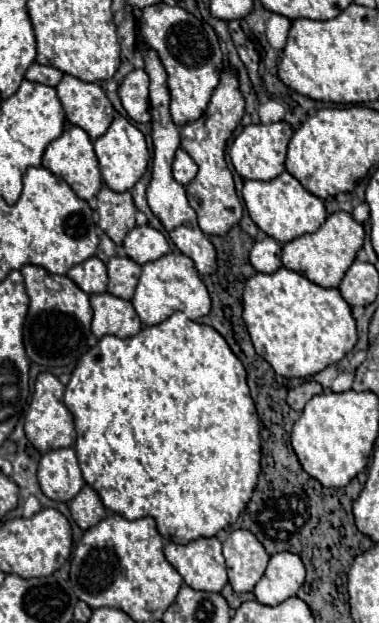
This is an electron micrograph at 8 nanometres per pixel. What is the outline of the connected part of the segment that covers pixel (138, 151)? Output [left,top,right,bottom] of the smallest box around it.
[94,115,150,191]

